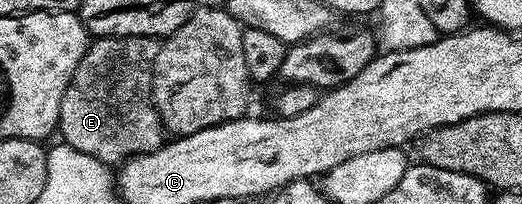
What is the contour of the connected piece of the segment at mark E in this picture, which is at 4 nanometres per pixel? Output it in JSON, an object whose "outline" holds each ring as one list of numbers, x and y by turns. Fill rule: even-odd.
{"outline":[[98,37,79,59,75,75,59,107,60,140,110,167,155,151,167,140,157,104,153,102,153,72,161,41,155,37]]}

